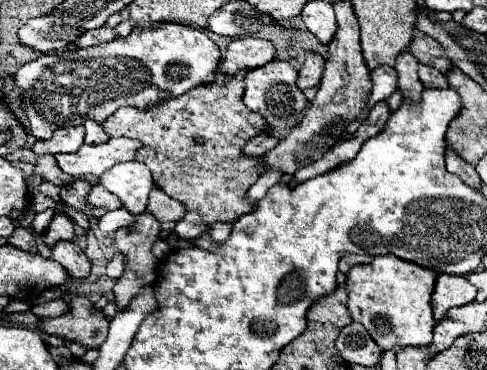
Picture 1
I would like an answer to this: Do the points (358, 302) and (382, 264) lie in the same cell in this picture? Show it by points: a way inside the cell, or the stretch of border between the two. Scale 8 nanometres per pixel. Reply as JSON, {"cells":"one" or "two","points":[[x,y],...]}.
{"cells":"one","points":[[363,294],[374,287],[386,282]]}

